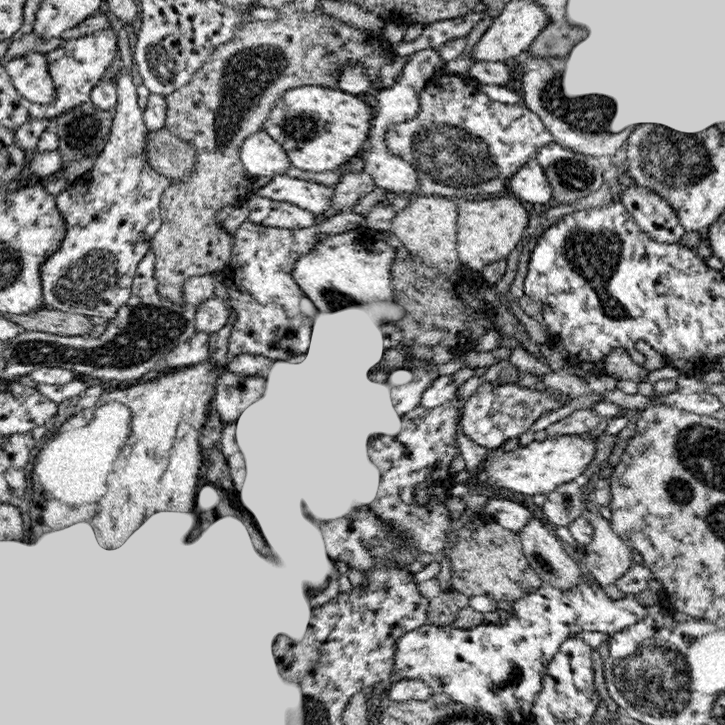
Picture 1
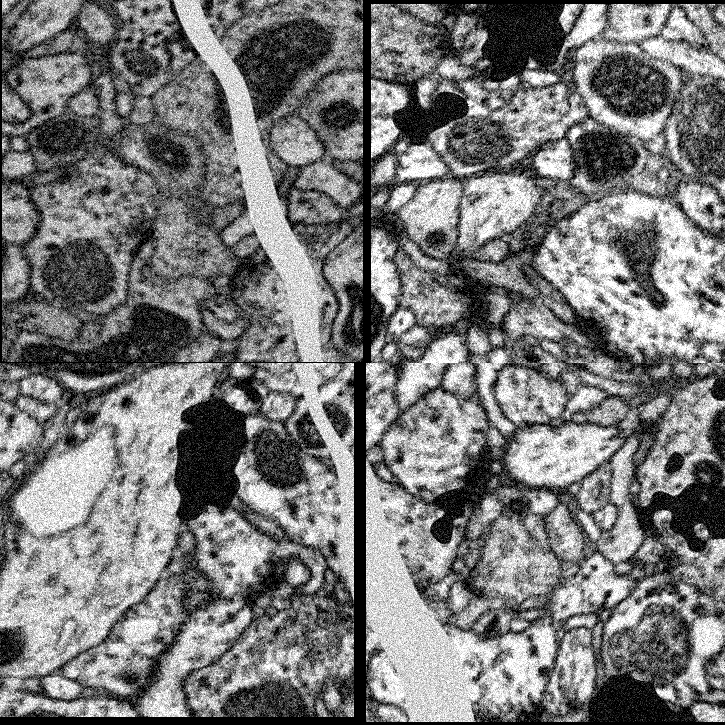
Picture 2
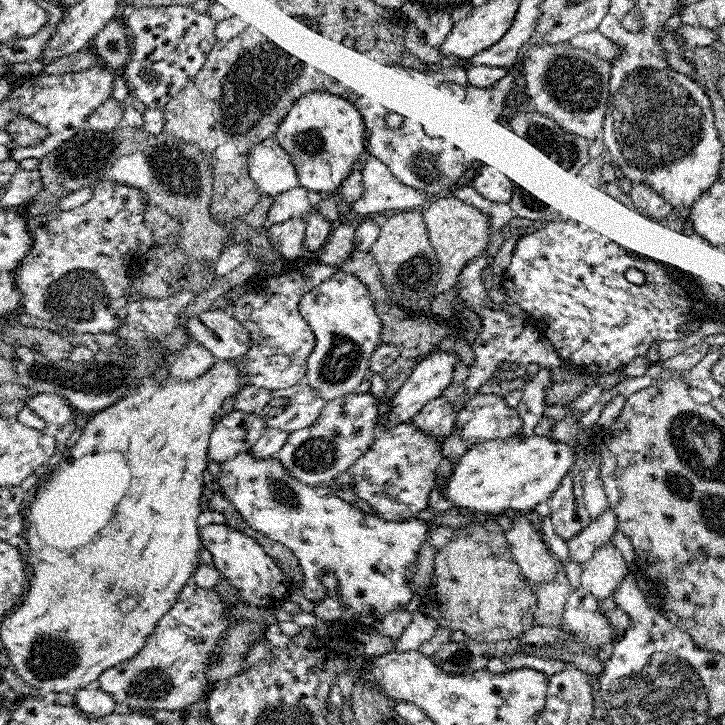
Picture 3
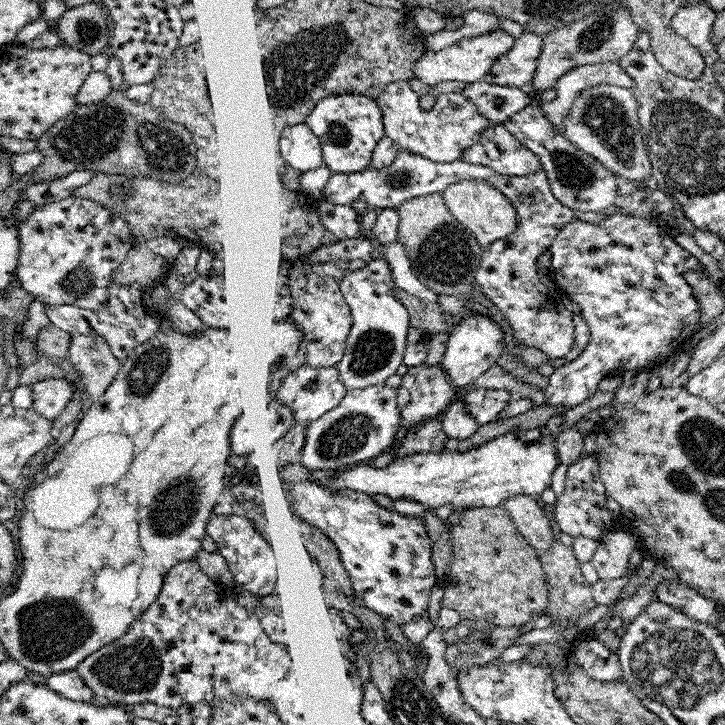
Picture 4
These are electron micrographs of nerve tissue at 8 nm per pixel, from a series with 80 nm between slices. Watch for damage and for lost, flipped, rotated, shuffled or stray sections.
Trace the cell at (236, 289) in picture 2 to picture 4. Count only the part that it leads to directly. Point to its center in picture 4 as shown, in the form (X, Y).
(318, 305)

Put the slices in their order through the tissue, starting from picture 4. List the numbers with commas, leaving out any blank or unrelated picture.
4, 3, 2, 1

